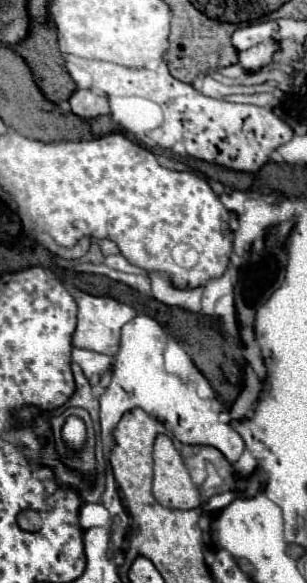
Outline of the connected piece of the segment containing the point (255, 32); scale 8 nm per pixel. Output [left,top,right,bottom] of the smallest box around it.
[232,21,278,51]

